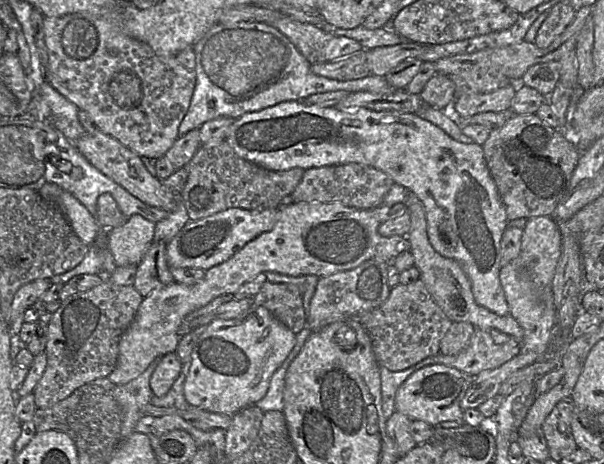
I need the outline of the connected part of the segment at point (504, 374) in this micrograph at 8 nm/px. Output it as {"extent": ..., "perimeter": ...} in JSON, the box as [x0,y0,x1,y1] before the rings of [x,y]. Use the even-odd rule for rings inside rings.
{"extent":[460,345,542,410],"perimeter":[[[521,345],[521,352],[511,360],[507,361],[497,368],[484,370],[476,376],[473,376],[472,383],[470,384],[460,402],[461,408],[463,410],[466,410],[468,408],[478,408],[482,403],[499,393],[501,384],[514,372],[538,361],[540,358],[542,357],[535,352],[522,350]]]}

